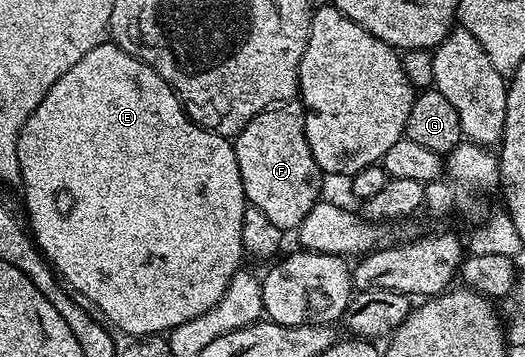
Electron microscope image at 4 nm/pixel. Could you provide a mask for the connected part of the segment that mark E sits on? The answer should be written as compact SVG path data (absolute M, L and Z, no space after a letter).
M106 40L91 48L91 52L87 52L87 56L75 64L75 68L63 72L63 76L51 84L51 92L43 96L35 112L31 112L23 124L17 141L17 155L21 186L25 190L23 205L37 249L48 259L53 270L65 282L69 281L68 285L86 303L94 302L113 321L110 323L123 332L144 336L164 335L179 324L187 324L187 320L195 320L195 316L203 316L203 312L219 304L219 296L227 292L229 279L242 269L243 264L237 261L237 257L246 257L245 249L239 242L239 231L243 228L243 212L247 203L243 180L239 176L239 160L235 160L232 141L221 134L212 134L191 121L181 99L169 87L167 80L163 80L159 72L135 56L123 52L112 41Z

